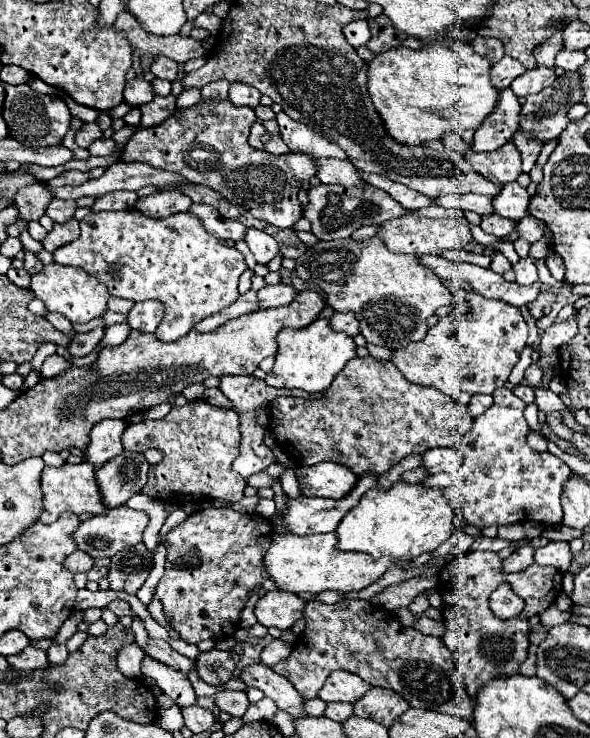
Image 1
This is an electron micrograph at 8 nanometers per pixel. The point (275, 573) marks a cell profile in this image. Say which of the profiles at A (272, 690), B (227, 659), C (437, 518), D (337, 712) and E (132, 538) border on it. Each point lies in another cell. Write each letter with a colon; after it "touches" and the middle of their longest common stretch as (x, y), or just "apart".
A: apart
B: apart
C: touches (361, 551)
D: apart
E: apart

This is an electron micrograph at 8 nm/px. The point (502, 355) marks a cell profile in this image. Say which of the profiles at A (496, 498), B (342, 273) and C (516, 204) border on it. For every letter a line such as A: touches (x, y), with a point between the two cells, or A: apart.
A: touches (497, 389)
B: touches (412, 342)
C: apart

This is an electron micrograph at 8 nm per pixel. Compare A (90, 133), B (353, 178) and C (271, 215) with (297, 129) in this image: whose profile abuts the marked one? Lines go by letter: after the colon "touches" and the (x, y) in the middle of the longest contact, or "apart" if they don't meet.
A: apart
B: touches (333, 158)
C: touches (305, 153)

